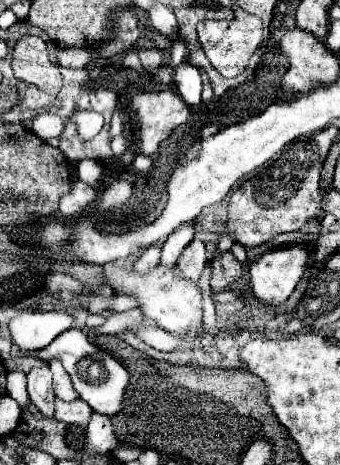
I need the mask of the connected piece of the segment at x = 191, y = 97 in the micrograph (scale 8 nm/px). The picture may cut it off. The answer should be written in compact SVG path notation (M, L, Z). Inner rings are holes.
M186 61L178 67L174 83L178 87L178 95L186 105L200 105L200 93L202 93L202 75L198 69L188 65Z

